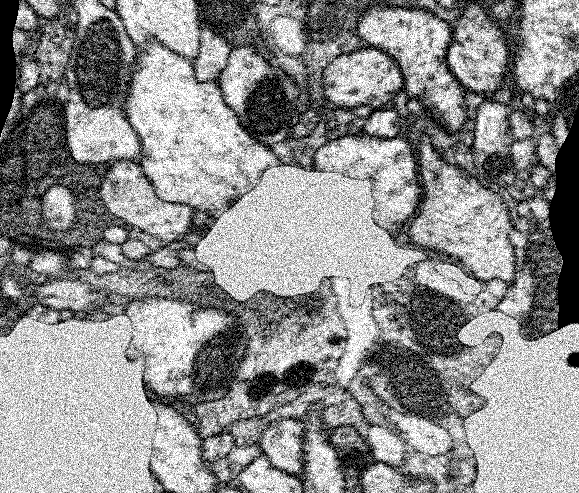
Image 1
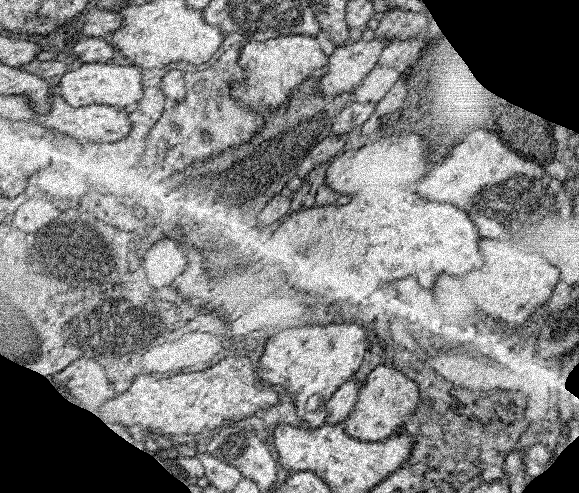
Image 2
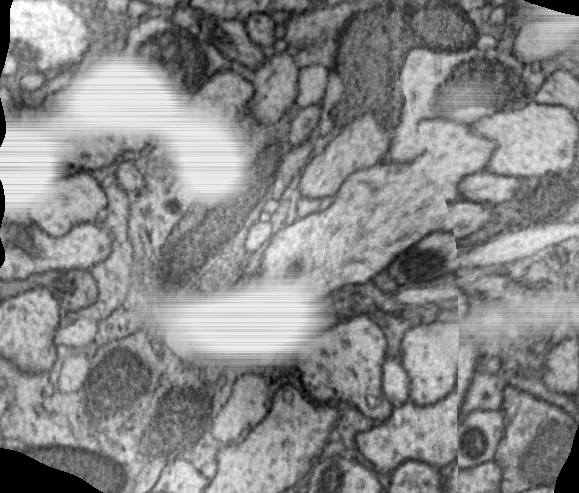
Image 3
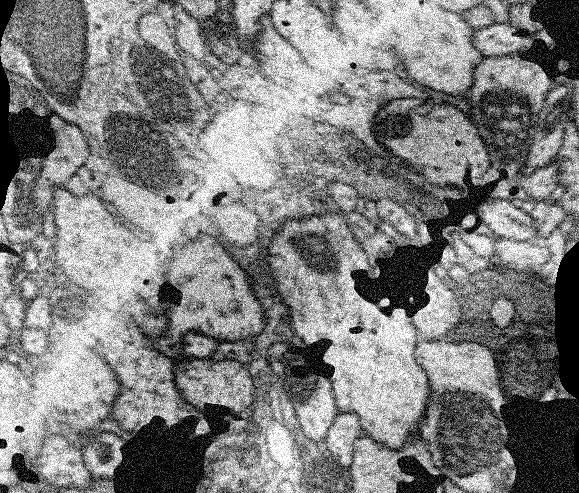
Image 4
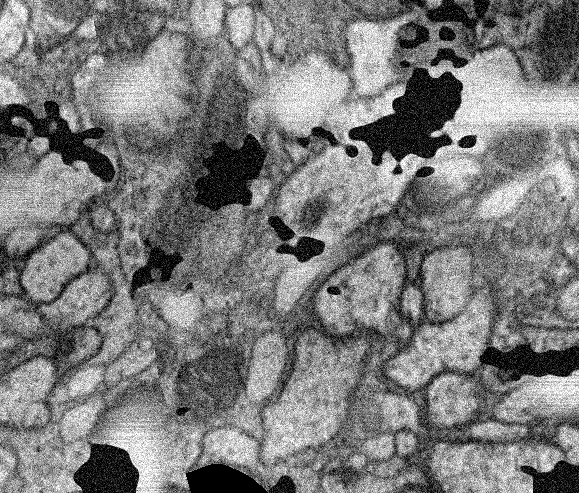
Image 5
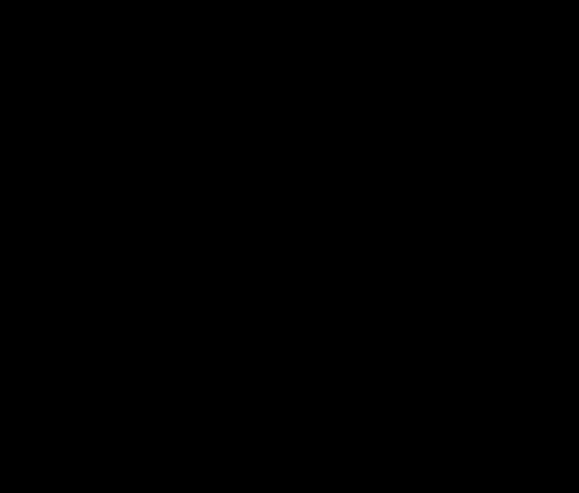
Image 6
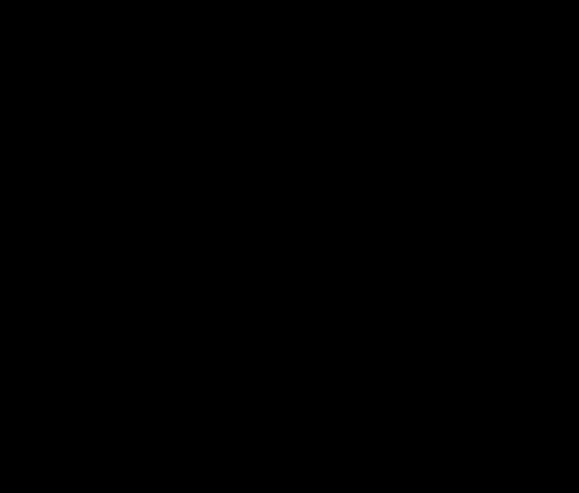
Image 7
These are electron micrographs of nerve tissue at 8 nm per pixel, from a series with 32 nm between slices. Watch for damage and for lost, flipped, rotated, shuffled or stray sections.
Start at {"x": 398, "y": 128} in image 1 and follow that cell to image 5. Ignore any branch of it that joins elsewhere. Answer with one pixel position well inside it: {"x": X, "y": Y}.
{"x": 412, "y": 306}

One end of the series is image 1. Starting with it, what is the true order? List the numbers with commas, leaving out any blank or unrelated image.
1, 4, 5, 2, 3

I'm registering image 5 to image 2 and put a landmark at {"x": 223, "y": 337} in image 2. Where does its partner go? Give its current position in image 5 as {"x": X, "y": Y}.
{"x": 280, "y": 325}

